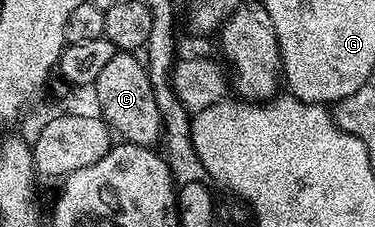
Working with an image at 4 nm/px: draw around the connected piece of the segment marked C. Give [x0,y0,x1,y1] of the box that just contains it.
[92,51,164,148]

